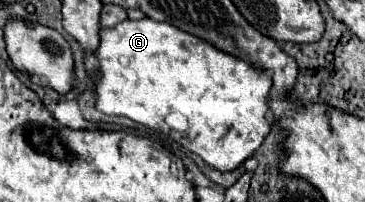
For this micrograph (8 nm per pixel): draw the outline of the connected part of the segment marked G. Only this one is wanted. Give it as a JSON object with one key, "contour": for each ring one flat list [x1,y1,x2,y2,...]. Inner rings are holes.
{"contour":[[143,17,139,21,125,19,115,27,101,27,99,47,93,53,85,53,83,63,87,75,99,75,93,85,95,109,107,115,123,115,145,127,167,133,173,141,199,155,217,171,237,169,263,143,263,131,269,131,267,93,271,89,271,73,253,69,249,63,217,51,207,41,183,33,169,23],[173,111,187,117,189,131,167,131,165,117]]}

